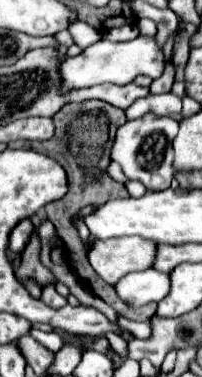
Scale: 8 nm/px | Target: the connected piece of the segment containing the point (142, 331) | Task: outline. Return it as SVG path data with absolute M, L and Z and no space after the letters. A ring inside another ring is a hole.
M119 317L119 325L125 327L125 329L131 332L133 336L138 339L148 339L152 333L151 323L149 320L145 322L136 322L129 321L129 319L125 319L125 317Z

